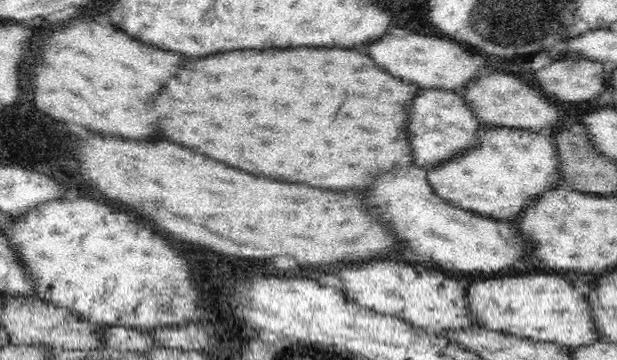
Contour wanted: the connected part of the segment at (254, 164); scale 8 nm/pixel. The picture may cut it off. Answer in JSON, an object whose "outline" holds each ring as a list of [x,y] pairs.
{"outline":[[[269,48],[269,50],[245,50],[245,52],[219,52],[213,56],[199,58],[195,62],[189,62],[189,68],[181,68],[175,74],[171,74],[171,80],[165,84],[163,90],[159,90],[151,102],[151,108],[159,114],[161,132],[167,140],[175,144],[183,144],[187,148],[193,148],[213,160],[221,160],[223,164],[229,164],[231,168],[253,172],[257,176],[271,176],[273,180],[289,180],[289,182],[303,182],[313,188],[353,188],[353,186],[365,186],[371,182],[369,176],[389,172],[393,168],[405,168],[413,166],[407,134],[405,134],[405,120],[407,120],[407,106],[415,98],[419,86],[401,82],[395,76],[385,74],[383,70],[373,64],[373,60],[361,52],[355,50],[341,50],[341,48]]]}

